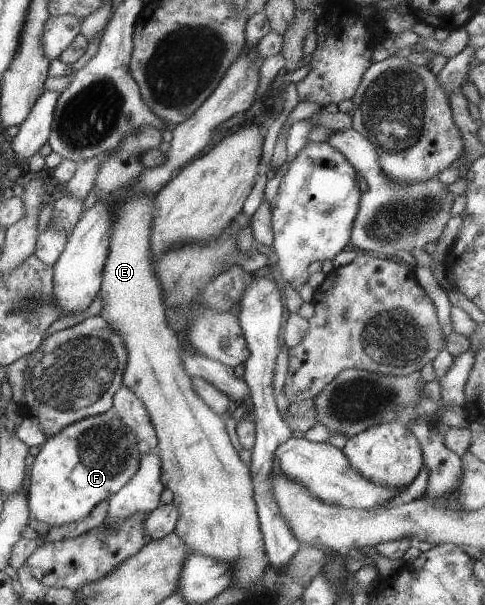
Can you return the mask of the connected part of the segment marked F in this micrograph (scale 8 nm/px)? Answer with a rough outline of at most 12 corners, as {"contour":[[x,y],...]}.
{"contour":[[102,412],[29,459],[29,517],[86,517],[133,476],[136,436]]}

